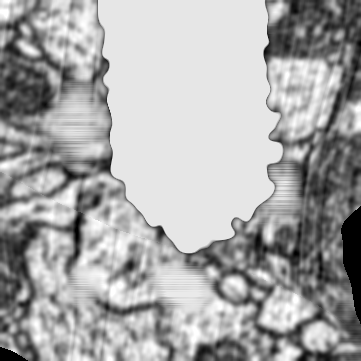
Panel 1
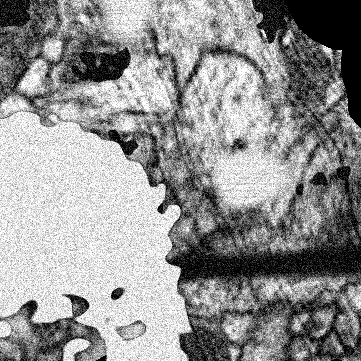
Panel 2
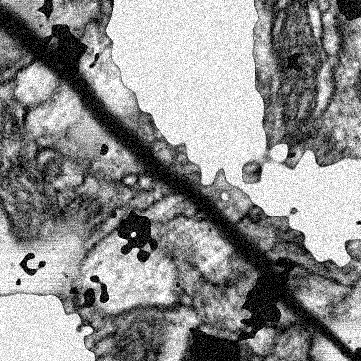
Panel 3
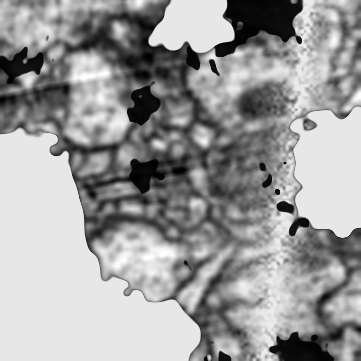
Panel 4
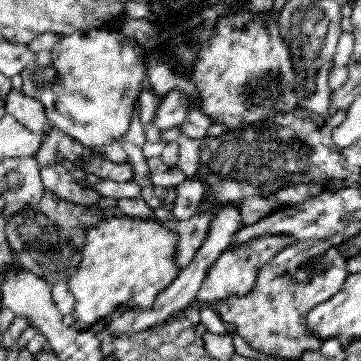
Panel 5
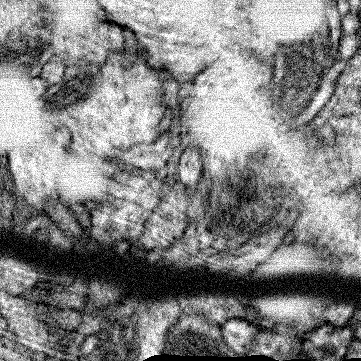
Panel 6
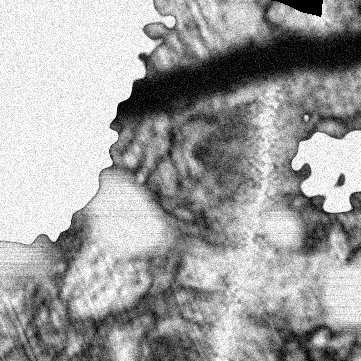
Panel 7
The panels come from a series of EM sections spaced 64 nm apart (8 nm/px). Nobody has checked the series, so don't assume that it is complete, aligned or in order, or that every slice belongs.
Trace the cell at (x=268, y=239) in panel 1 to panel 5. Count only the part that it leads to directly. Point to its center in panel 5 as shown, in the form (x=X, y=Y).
(x=18, y=179)

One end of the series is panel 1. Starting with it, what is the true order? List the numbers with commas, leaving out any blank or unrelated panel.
1, 2, 3, 6, 7, 5, 4

